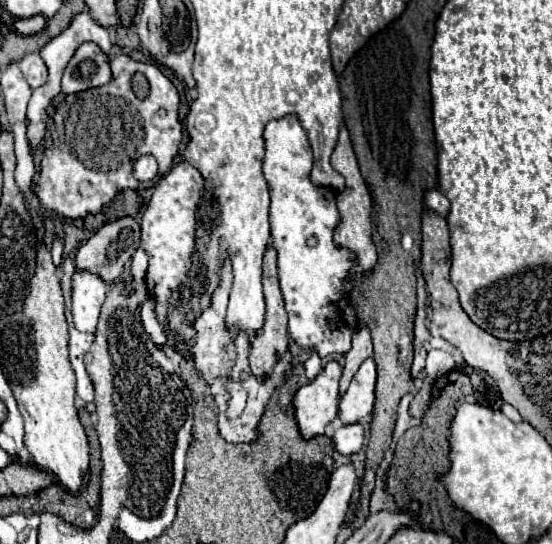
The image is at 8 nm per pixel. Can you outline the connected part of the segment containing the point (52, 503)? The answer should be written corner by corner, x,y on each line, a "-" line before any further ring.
85,408
79,410
79,420
81,420
81,424
83,424
83,428
87,432
87,440
89,440
89,448
91,448
91,464
89,464
91,476
89,476
87,488
81,488
77,494
71,494
71,492
63,490
61,484
51,484
49,488
43,488
37,496
43,502
47,512
53,512
53,514
61,516
65,522
69,522
73,526
91,528
95,524
97,512
99,512
97,506
99,506
99,488
101,488
101,468
103,468
103,464
101,464
101,458
99,458
101,450
99,450
99,440
97,440
97,434
95,434
95,424
93,424
93,420
91,420
91,416
89,416
89,412

